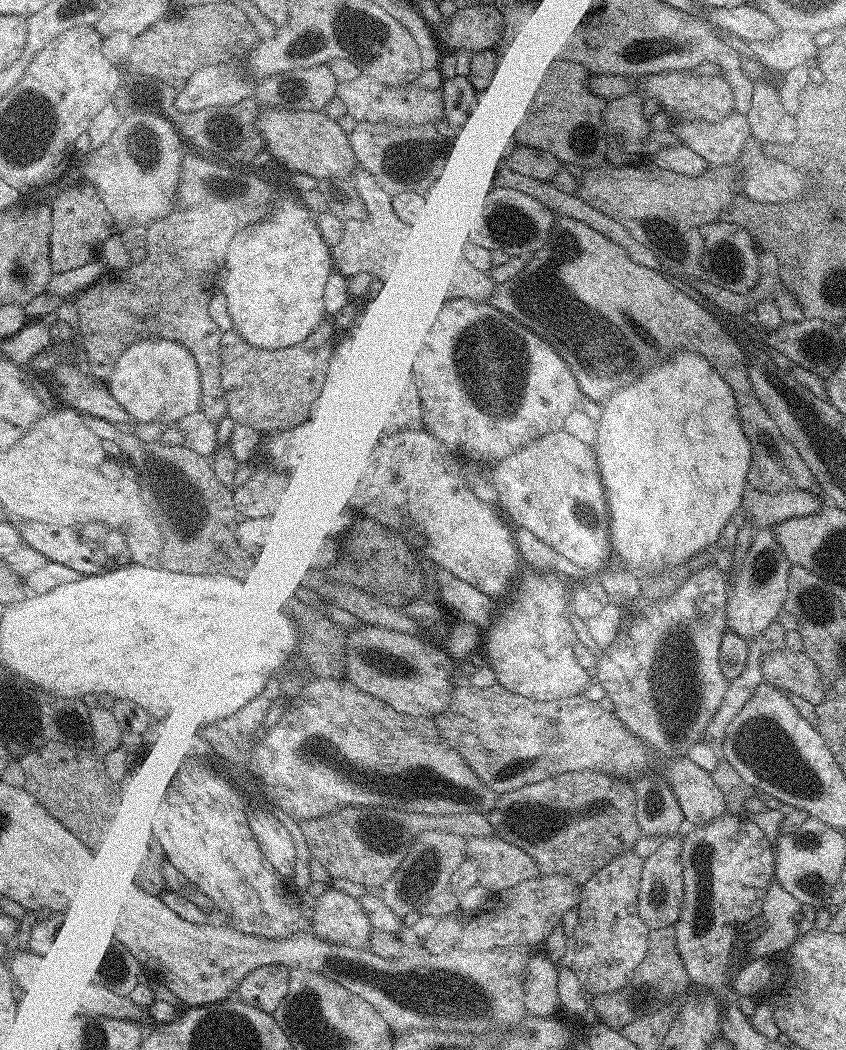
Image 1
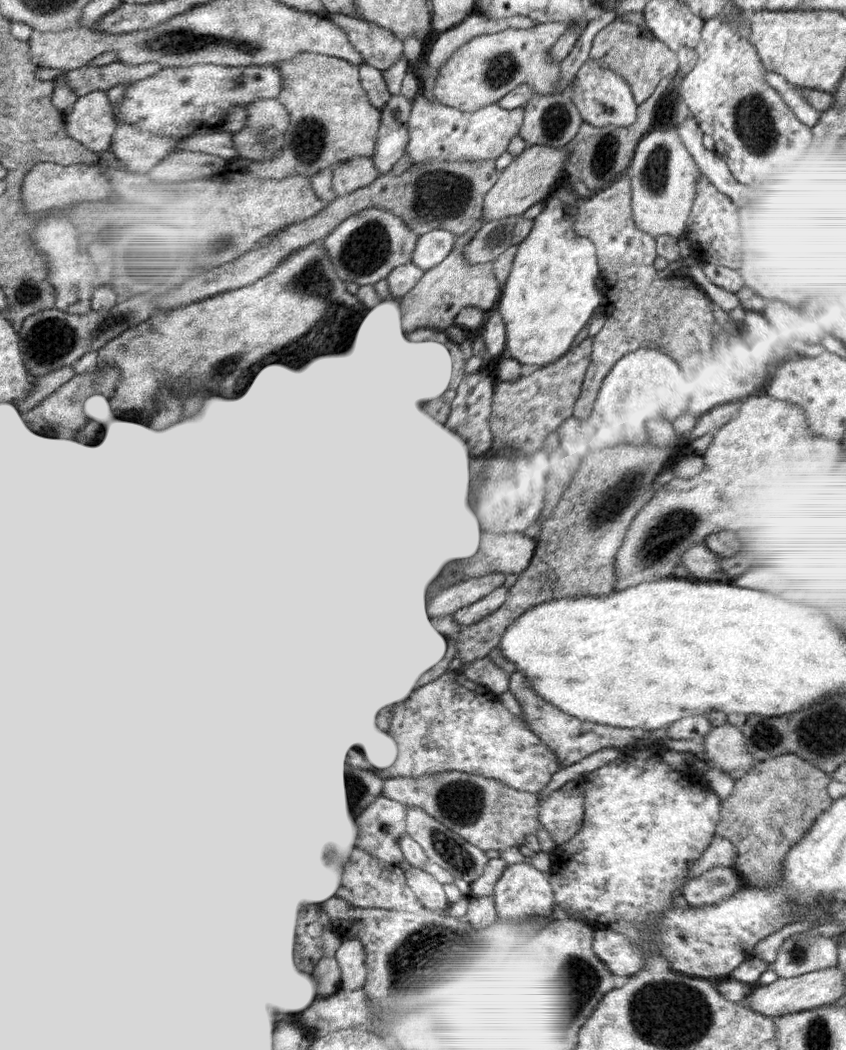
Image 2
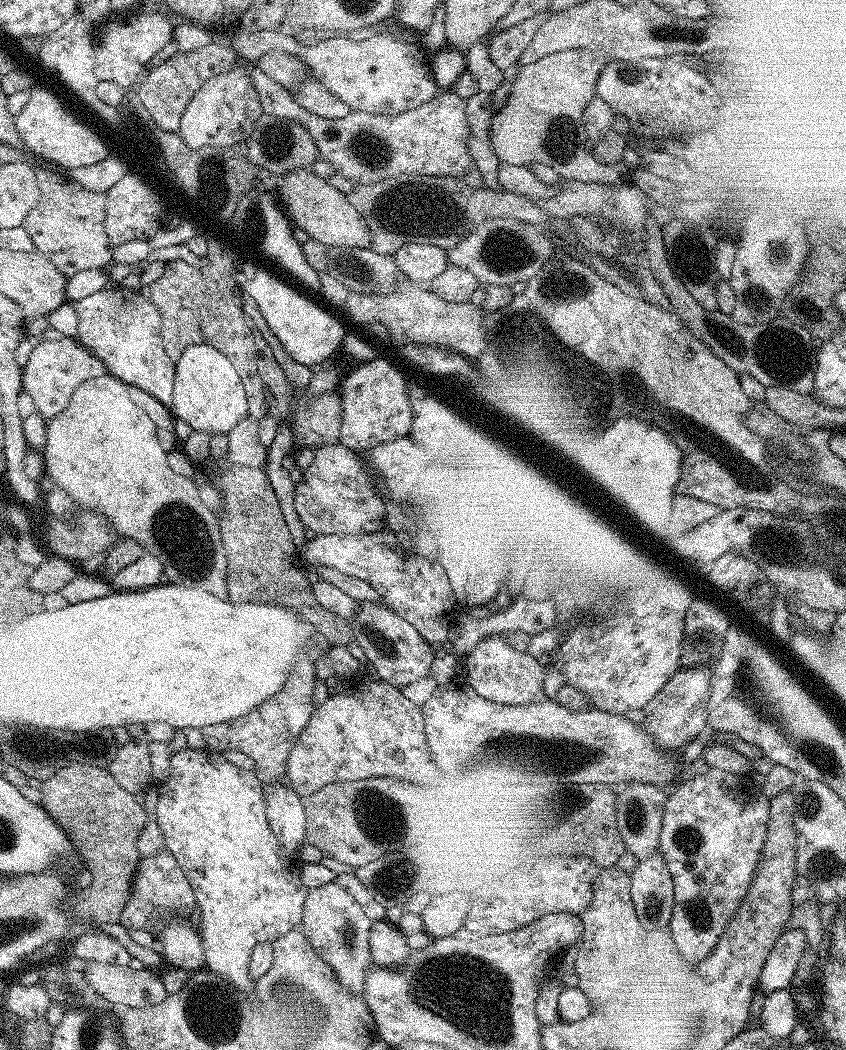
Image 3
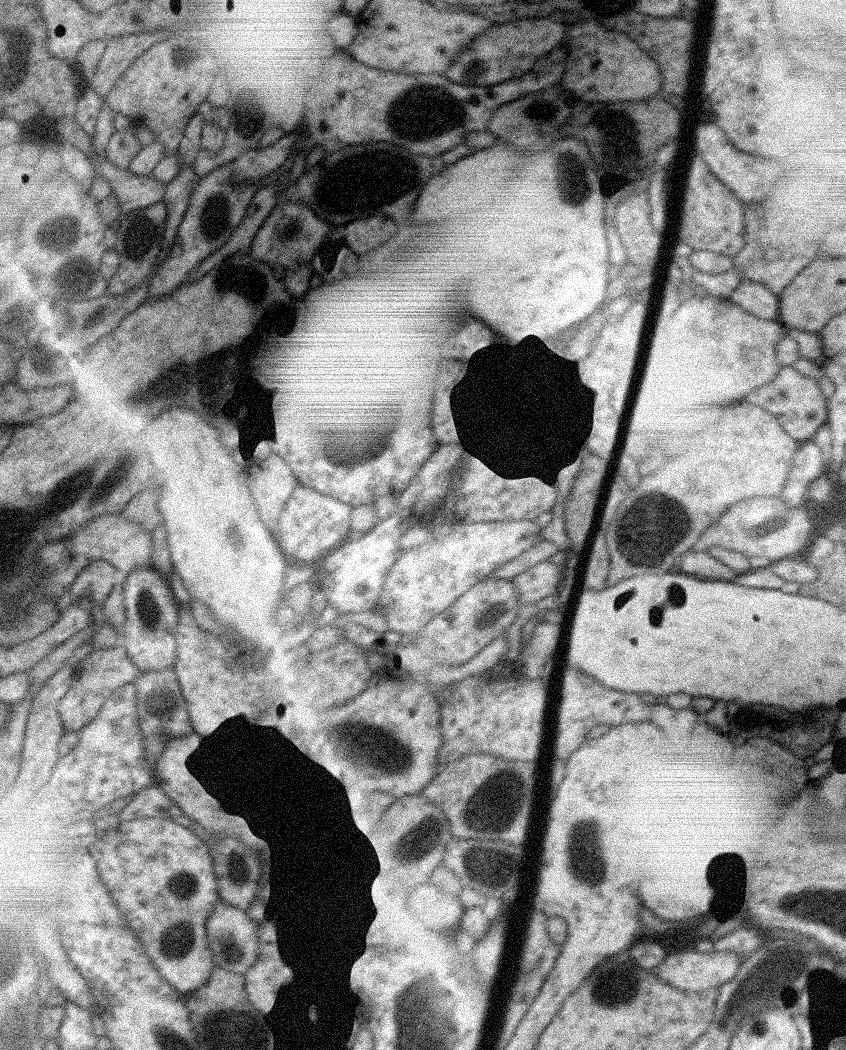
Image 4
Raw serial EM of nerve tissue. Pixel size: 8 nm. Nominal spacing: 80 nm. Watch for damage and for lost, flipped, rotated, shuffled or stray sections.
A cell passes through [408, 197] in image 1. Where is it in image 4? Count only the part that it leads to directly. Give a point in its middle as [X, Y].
[363, 236]

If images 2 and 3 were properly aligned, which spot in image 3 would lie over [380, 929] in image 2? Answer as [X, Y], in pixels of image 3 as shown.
[508, 956]

